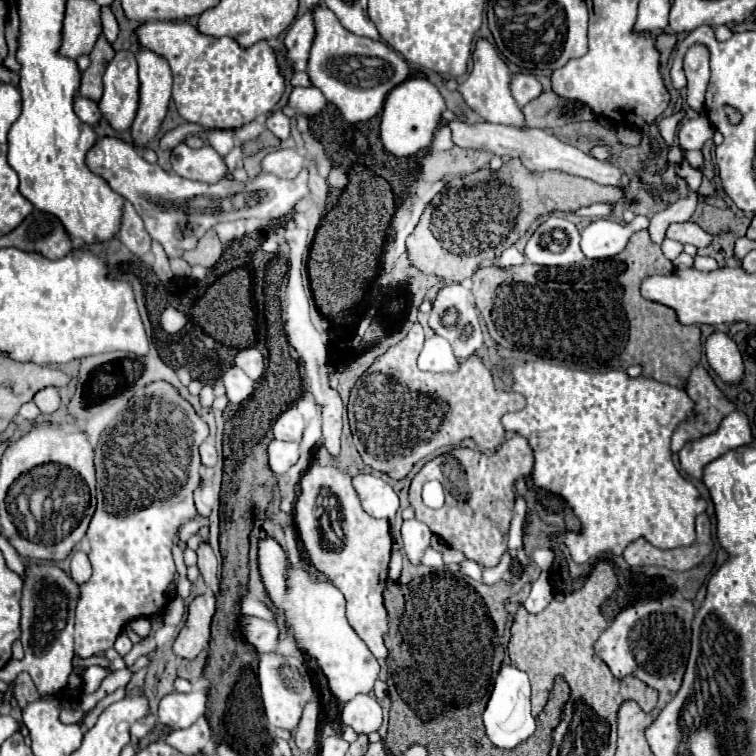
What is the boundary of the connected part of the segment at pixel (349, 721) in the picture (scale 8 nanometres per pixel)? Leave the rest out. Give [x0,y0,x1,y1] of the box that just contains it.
[340,694,382,734]

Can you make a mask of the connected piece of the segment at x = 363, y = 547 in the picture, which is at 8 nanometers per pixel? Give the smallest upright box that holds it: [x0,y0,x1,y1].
[294,462,392,660]

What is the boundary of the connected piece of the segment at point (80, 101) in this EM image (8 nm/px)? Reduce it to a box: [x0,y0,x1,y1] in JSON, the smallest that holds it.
[74,96,102,126]

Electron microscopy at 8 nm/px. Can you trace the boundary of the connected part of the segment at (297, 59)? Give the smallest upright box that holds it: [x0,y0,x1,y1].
[284,12,314,70]

